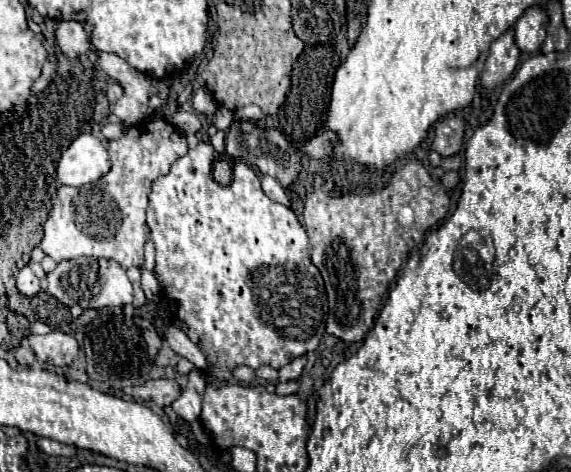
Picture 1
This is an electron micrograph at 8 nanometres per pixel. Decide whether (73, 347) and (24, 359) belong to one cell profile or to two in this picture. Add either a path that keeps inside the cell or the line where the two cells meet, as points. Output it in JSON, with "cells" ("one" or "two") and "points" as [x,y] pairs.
{"cells":"two","points":[[25,340],[26,343],[28,343],[28,345],[31,347],[31,350],[33,350],[33,352],[35,353],[38,362]]}

